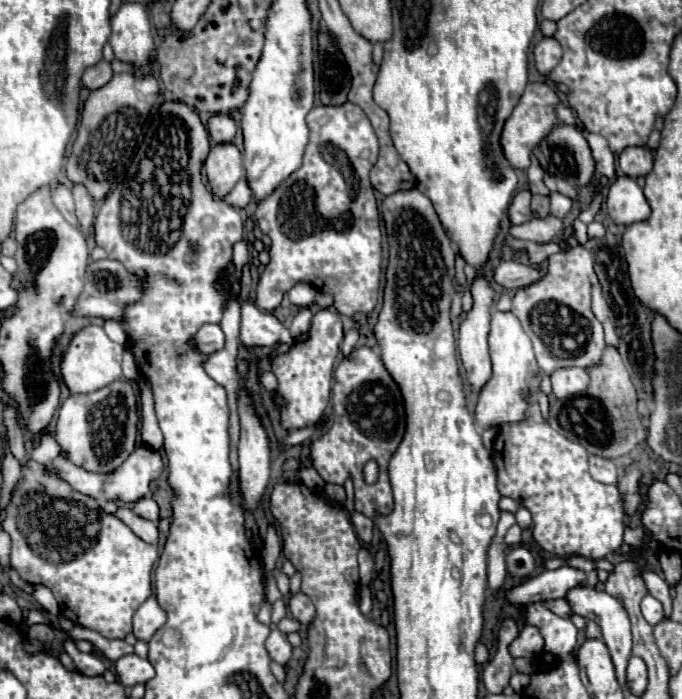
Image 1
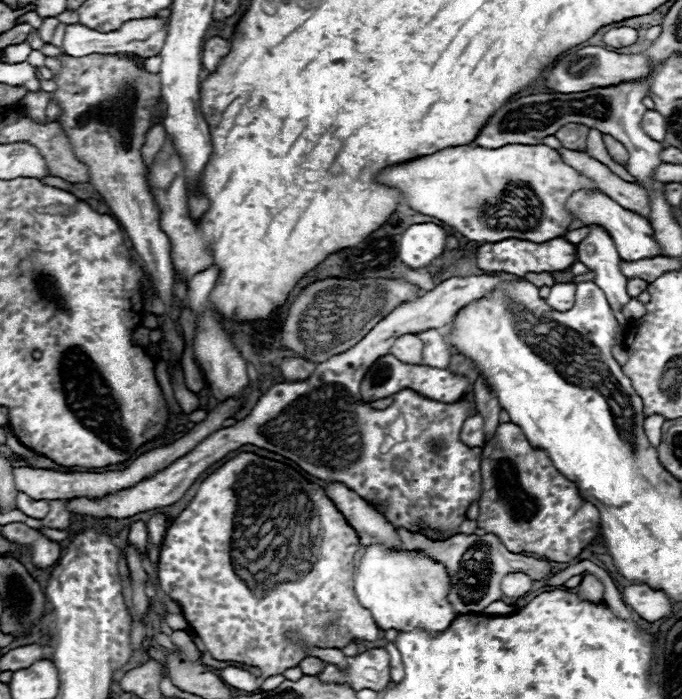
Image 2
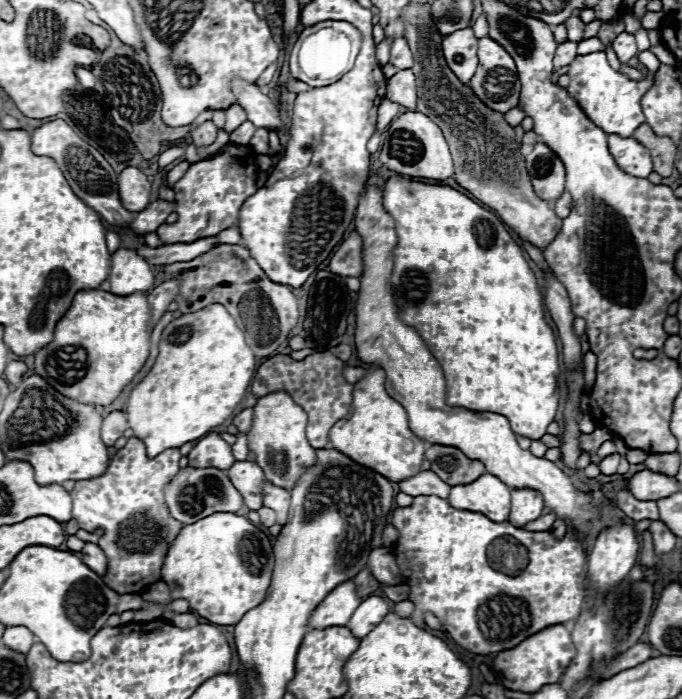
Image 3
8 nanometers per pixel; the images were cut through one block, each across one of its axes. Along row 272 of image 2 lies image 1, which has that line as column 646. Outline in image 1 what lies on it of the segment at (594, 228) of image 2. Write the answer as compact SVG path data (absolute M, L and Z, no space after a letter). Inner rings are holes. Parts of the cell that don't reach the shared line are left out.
M648 594L648 596L644 596L644 600L642 600L640 608L642 608L642 616L646 618L646 622L648 622L650 626L658 624L658 622L664 618L662 604L660 604L654 596L650 596L650 594Z

